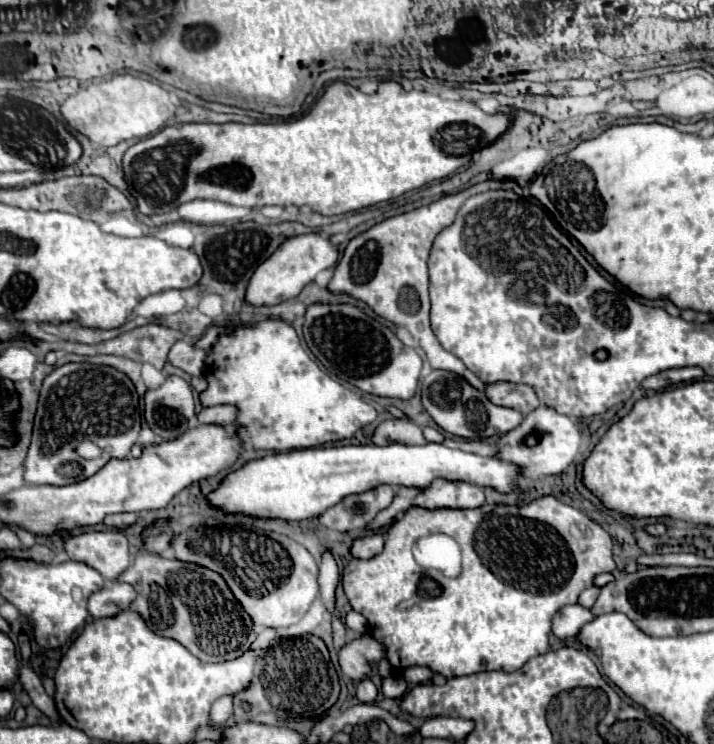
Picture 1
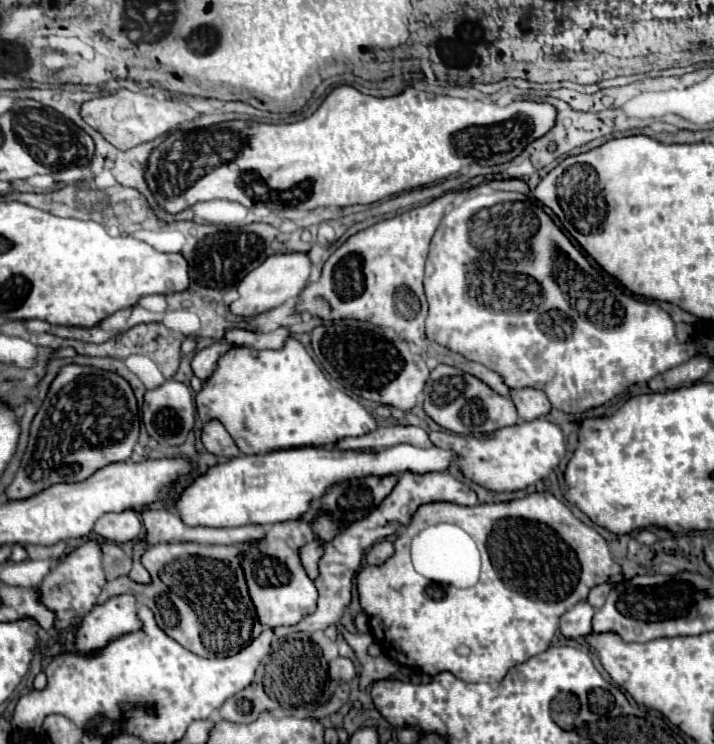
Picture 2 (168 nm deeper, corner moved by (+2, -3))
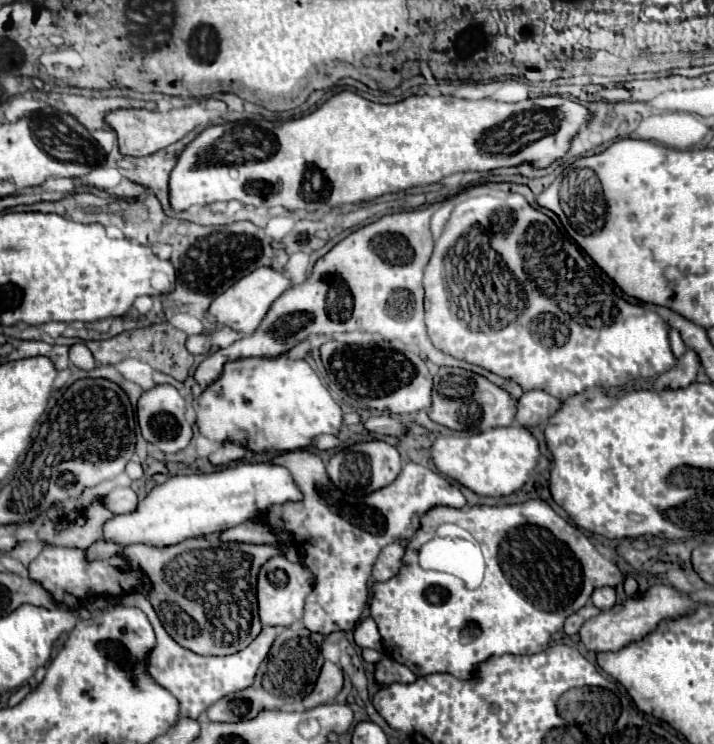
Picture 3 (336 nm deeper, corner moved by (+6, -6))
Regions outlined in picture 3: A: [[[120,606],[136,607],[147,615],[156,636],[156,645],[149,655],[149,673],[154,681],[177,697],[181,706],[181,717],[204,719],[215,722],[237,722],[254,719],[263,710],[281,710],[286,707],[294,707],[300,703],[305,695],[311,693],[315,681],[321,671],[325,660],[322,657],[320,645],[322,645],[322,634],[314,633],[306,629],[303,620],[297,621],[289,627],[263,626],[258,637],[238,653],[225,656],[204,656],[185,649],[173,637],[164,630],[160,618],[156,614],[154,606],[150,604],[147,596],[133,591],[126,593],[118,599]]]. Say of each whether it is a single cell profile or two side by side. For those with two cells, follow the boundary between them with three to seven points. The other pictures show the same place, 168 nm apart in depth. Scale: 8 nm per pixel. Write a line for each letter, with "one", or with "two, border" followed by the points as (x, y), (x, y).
A: two, border (278, 627), (252, 683), (216, 700), (204, 712), (204, 716)

